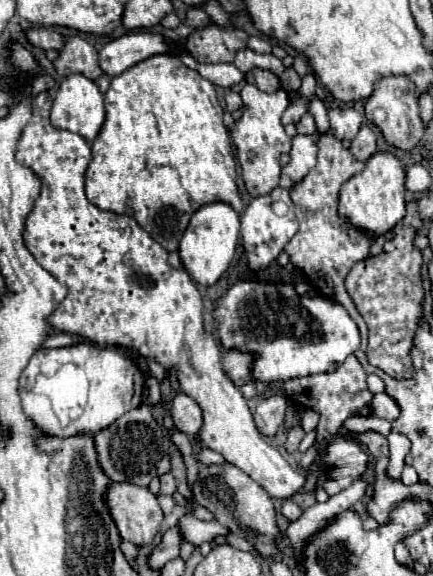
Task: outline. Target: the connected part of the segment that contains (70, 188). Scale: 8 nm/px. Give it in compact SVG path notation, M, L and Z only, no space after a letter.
M41 92L33 98L33 114L23 128L19 146L17 146L17 162L31 166L35 174L39 174L43 188L35 202L35 210L29 214L25 222L25 246L35 256L35 260L47 268L59 282L69 286L69 294L63 304L51 314L49 322L59 332L77 334L89 338L99 346L115 344L123 348L133 348L145 358L153 358L165 370L175 370L181 390L191 396L203 410L203 426L199 436L203 444L223 458L249 474L259 486L267 490L271 498L287 500L295 496L303 484L305 476L293 470L293 466L279 454L277 448L267 444L259 430L253 424L253 416L249 412L247 400L239 392L239 388L231 382L221 364L221 352L215 336L205 330L203 324L203 300L185 270L175 270L167 262L167 250L159 246L131 216L119 216L115 212L105 212L93 206L85 196L85 170L91 160L89 144L73 132L57 130L49 122L51 96Z

